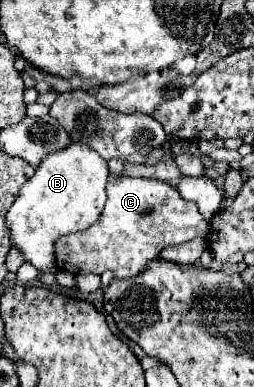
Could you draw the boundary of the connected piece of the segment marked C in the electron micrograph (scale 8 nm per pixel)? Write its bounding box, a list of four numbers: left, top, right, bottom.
[55,177,210,279]

